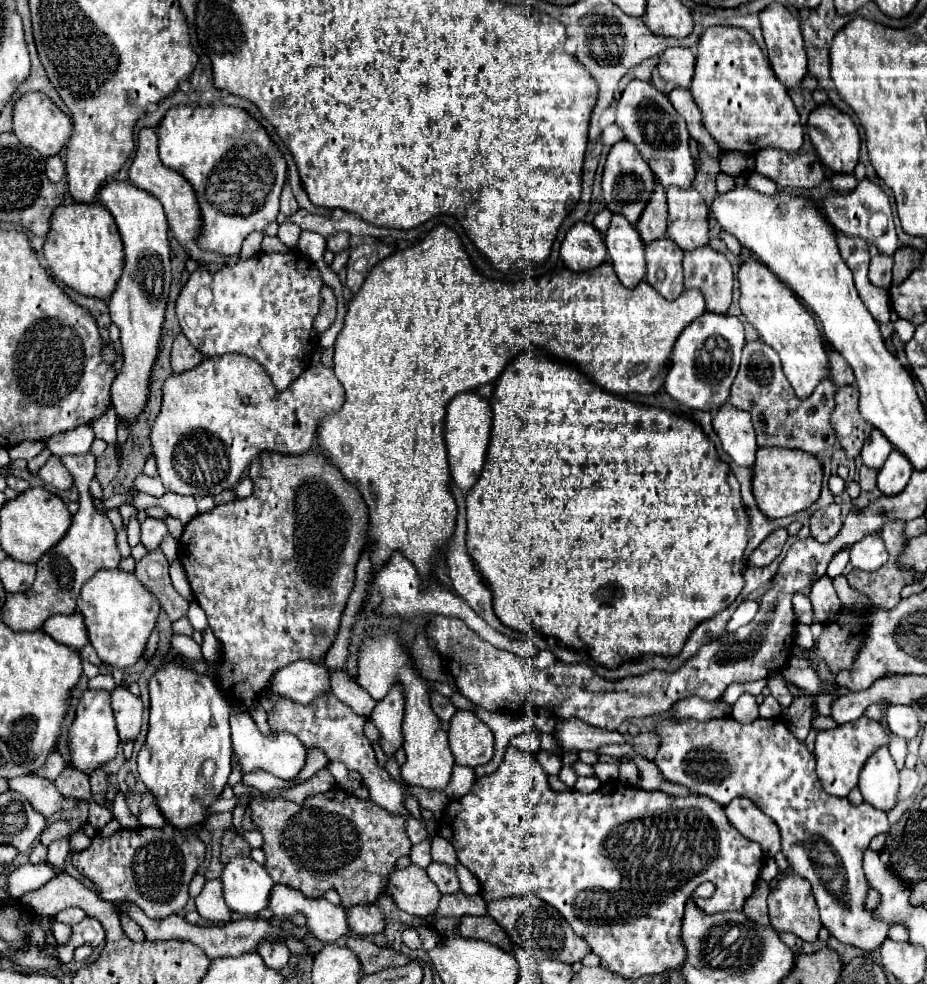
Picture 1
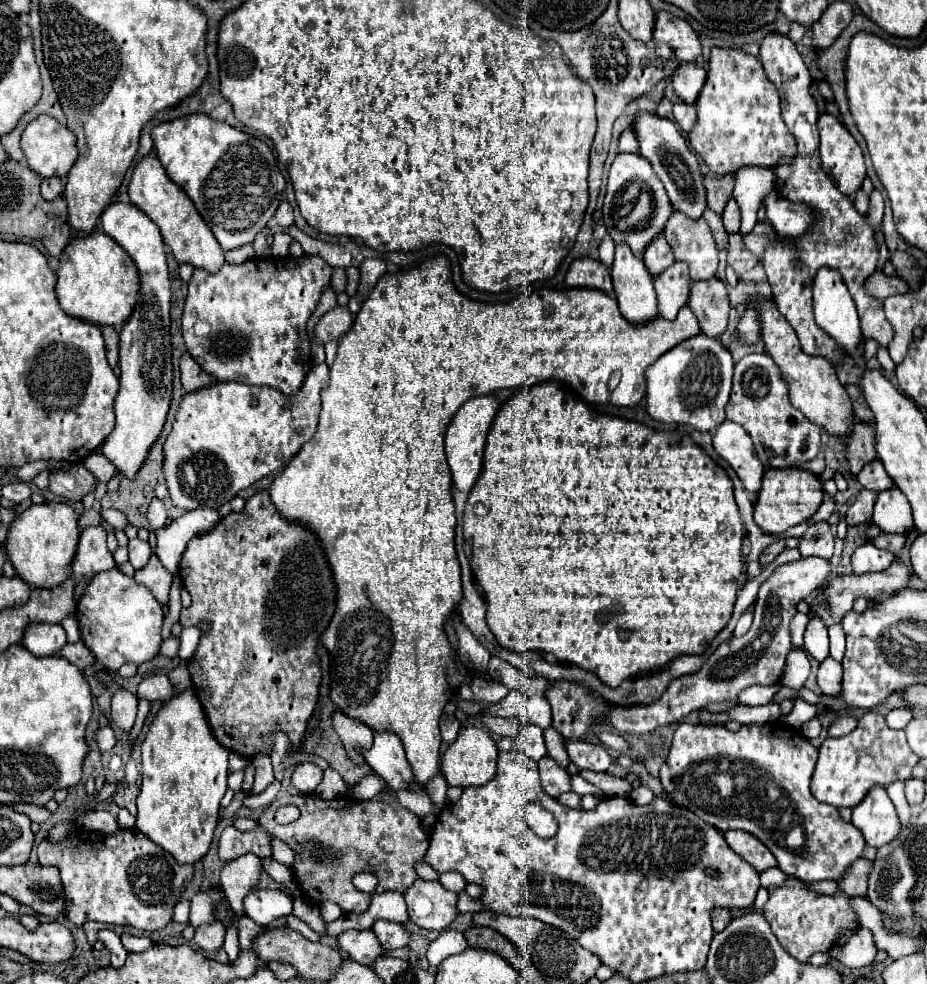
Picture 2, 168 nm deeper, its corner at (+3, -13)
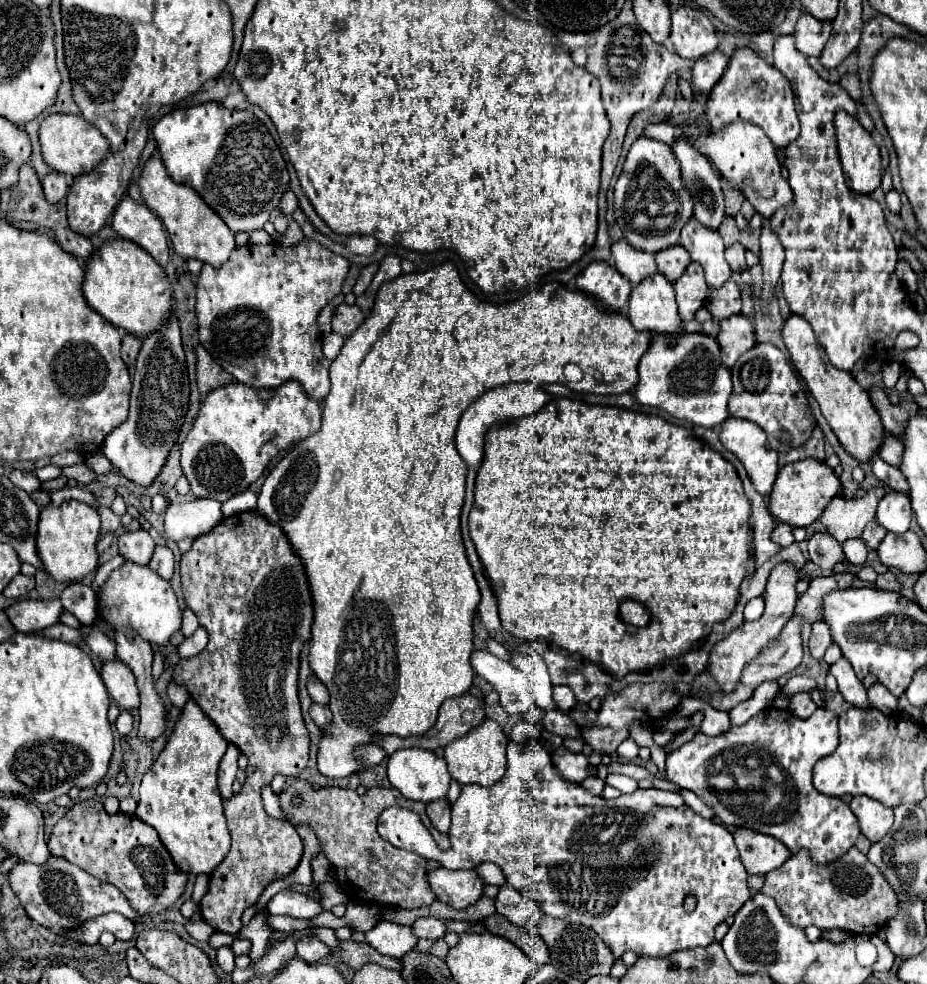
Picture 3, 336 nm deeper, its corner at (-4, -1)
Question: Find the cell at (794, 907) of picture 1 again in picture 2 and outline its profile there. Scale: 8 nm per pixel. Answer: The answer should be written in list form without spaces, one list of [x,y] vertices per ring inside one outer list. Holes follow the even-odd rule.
[[[857,859],[851,869],[837,881],[835,895],[821,895],[801,883],[797,877],[787,877],[787,881],[779,887],[769,887],[769,901],[765,905],[765,917],[777,935],[781,947],[793,955],[797,961],[809,961],[809,957],[817,951],[829,951],[841,933],[859,927],[859,915],[851,907],[853,897],[867,899],[867,875],[871,871],[871,861]]]

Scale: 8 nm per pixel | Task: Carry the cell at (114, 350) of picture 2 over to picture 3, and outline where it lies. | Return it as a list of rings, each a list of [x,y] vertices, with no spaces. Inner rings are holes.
[[[124,333],[124,337],[122,337],[122,359],[128,367],[134,365],[138,351],[140,351],[140,339],[134,337],[132,333]]]

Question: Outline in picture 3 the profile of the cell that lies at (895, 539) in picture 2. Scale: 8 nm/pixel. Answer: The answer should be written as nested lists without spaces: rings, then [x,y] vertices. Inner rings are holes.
[[[870,521],[870,523],[866,525],[864,533],[862,533],[862,539],[866,541],[868,547],[876,549],[876,545],[880,545],[880,541],[884,539],[886,533],[888,533],[888,531],[886,531],[882,525],[878,525],[878,521]]]

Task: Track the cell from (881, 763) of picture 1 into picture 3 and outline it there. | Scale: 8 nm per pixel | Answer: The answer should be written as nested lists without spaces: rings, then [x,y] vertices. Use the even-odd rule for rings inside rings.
[[[854,797],[850,809],[860,821],[862,835],[866,835],[872,843],[880,841],[894,823],[894,811],[876,799]]]

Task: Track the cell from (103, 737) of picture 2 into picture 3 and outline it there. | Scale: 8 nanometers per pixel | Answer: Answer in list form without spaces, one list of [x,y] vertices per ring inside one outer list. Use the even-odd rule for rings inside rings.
[[[120,711],[120,715],[118,715],[114,725],[116,725],[120,735],[128,735],[132,731],[132,715],[128,711]]]

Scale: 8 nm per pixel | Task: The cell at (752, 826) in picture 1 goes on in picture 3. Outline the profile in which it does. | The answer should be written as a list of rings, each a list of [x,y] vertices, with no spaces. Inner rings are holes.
[[[738,827],[734,831],[734,841],[740,859],[750,875],[766,875],[790,857],[788,849],[784,849],[780,841],[746,827]]]

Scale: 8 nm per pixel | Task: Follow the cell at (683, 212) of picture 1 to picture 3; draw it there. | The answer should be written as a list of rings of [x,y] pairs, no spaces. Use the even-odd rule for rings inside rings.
[[[694,217],[682,227],[680,245],[690,253],[692,261],[704,267],[704,275],[710,287],[720,287],[730,279],[730,267],[724,259],[724,241],[716,229],[700,225]]]

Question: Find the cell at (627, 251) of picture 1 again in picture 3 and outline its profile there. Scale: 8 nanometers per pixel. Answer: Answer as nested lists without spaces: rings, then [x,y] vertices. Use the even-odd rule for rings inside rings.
[[[662,273],[644,277],[638,285],[634,285],[628,301],[628,317],[638,331],[668,335],[682,331],[672,283]]]

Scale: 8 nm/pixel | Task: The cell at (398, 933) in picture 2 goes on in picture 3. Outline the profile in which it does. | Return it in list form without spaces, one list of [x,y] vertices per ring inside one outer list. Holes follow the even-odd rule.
[[[420,917],[410,927],[412,927],[412,933],[418,939],[430,939],[430,941],[434,941],[434,939],[440,939],[440,937],[446,935],[444,923],[440,919],[436,919],[436,917]]]

